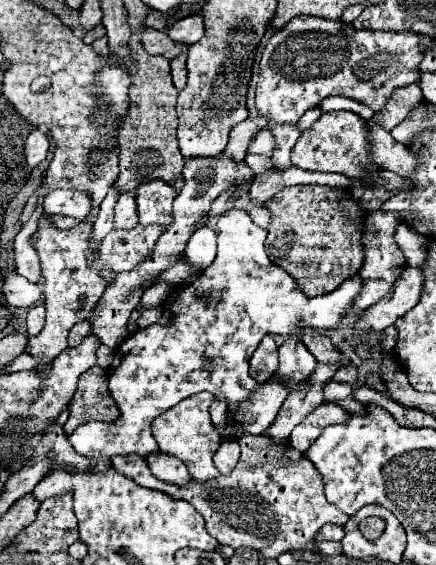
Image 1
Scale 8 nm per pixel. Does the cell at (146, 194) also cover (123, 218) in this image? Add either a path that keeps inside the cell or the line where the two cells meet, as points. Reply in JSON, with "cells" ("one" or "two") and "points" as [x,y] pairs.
{"cells":"two","points":[[136,191],[136,201],[138,206],[138,217],[140,223]]}

